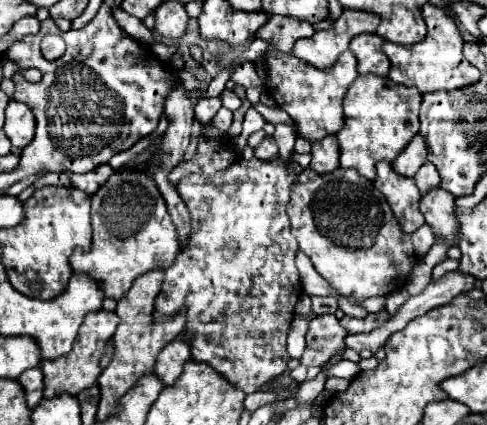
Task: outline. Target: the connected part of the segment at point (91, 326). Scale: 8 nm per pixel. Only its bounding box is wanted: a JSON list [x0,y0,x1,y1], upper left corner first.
[41,310,119,398]

